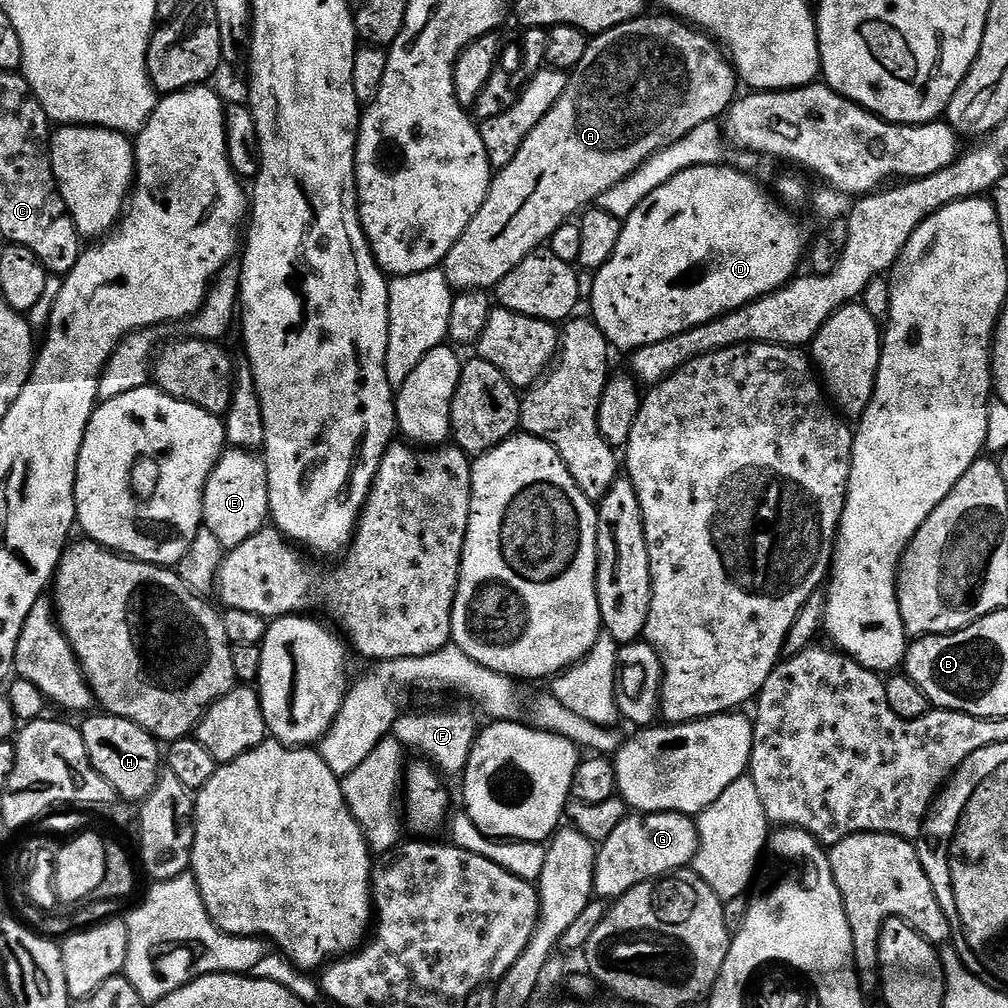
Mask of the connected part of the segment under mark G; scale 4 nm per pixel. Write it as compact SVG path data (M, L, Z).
M683 812L629 814L618 830L599 845L593 874L595 895L615 902L642 882L687 869L695 861L699 845L700 835L691 815Z

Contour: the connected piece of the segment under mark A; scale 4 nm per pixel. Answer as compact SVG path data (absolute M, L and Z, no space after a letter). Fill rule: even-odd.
M667 18L668 20L644 19L629 20L626 24L619 24L617 28L611 28L609 32L593 35L589 39L586 58L582 58L580 63L582 69L579 73L579 75L581 74L580 80L573 79L569 83L568 88L562 94L562 98L558 98L558 102L550 110L550 114L546 114L546 118L542 118L542 122L538 122L538 126L534 126L534 130L530 130L526 142L522 142L518 154L505 168L499 169L498 175L488 188L488 196L482 202L478 214L473 216L472 221L466 226L462 238L458 238L458 242L450 250L448 257L445 258L442 271L453 289L495 289L496 285L502 282L502 278L506 278L506 274L510 274L510 270L514 270L514 266L518 266L518 262L522 262L527 256L533 255L539 249L536 248L539 244L547 245L551 241L552 235L563 224L569 223L577 214L583 213L589 206L595 205L600 196L606 194L606 190L618 186L618 182L622 182L627 176L638 171L657 152L678 142L683 136L690 134L695 127L723 117L728 109L732 107L738 96L738 91L736 92L738 73L731 59L718 47L717 41L711 35L705 34L703 31L697 30L676 18Z

